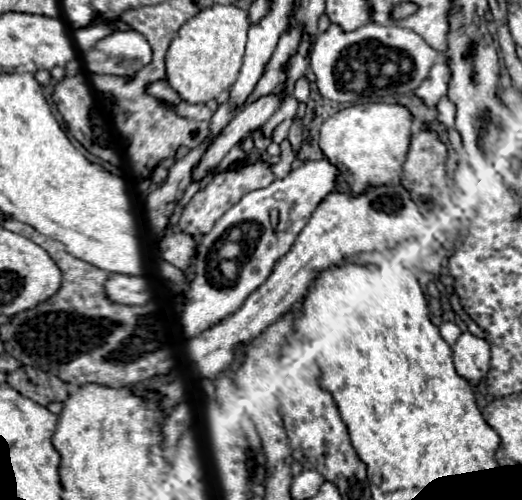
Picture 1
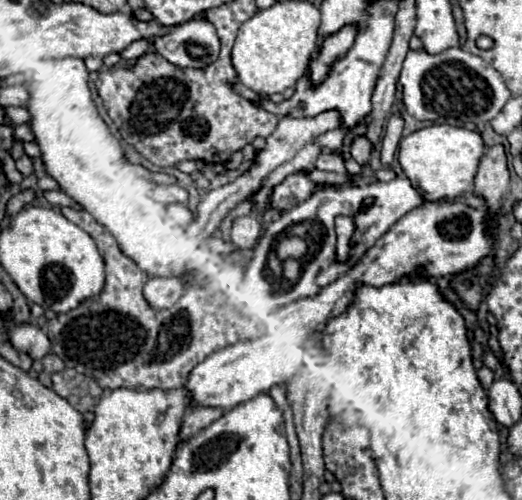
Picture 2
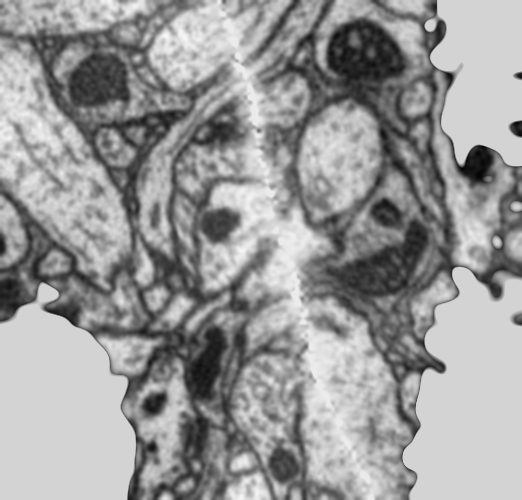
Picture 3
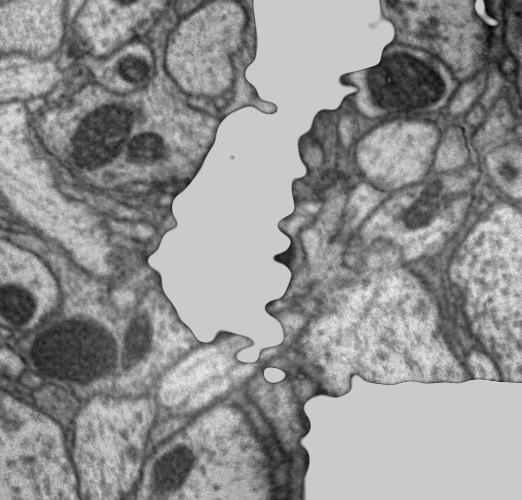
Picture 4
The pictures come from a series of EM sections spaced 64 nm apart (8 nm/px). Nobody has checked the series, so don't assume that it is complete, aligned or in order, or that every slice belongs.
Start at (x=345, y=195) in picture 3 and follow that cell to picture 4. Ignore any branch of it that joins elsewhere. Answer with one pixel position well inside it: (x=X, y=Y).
(x=400, y=153)

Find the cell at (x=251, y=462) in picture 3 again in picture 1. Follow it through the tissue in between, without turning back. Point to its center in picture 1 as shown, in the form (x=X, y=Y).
(x=310, y=481)

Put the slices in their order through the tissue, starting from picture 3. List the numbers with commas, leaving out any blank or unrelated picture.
3, 1, 2, 4

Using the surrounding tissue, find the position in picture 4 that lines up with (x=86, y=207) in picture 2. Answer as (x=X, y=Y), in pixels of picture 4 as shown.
(x=26, y=228)

